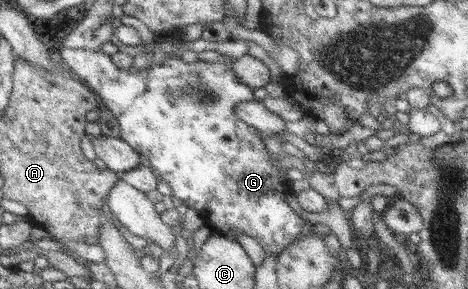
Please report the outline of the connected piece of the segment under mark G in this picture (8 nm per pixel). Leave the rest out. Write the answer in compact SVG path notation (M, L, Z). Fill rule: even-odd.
M64 47L61 51L62 61L71 67L71 71L74 76L79 80L84 81L88 84L102 99L102 101L116 114L116 117L120 120L122 128L122 138L127 140L141 155L144 155L154 168L154 171L165 178L165 181L169 183L173 189L173 198L181 199L188 206L197 209L206 225L214 230L214 233L220 233L222 235L232 236L236 238L236 234L244 232L249 236L255 238L260 245L262 245L265 253L280 252L282 249L286 248L290 243L296 241L295 237L302 231L302 217L298 217L290 205L286 203L286 179L282 179L280 175L284 175L286 172L282 171L281 167L273 165L271 163L272 155L268 151L266 155L266 149L264 149L264 139L262 139L262 134L259 128L252 125L248 125L240 116L236 113L236 108L239 103L251 102L258 100L254 96L254 88L250 87L248 84L244 83L239 75L236 73L234 64L226 63L223 60L218 60L217 62L206 62L197 60L196 62L187 63L182 60L180 55L168 55L165 62L162 64L152 64L150 68L146 70L132 69L122 69L116 65L113 60L113 56L106 55L102 51L88 51L87 49L72 49Z

